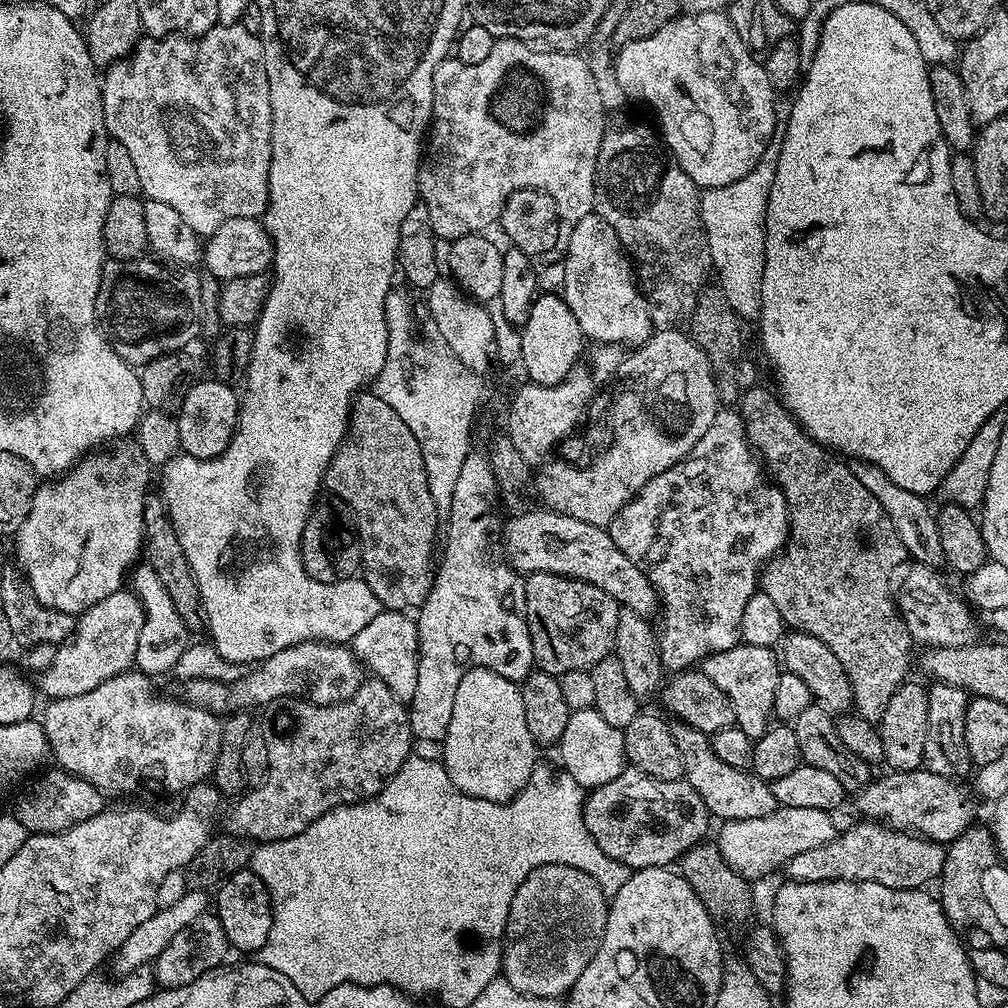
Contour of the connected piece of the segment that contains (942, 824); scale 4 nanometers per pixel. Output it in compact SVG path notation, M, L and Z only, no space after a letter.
M927 770L887 773L881 780L873 779L855 793L856 808L863 819L879 822L889 829L909 834L919 834L925 840L935 840L947 846L957 840L967 828L973 827L976 812L968 801L969 789L950 776L939 776Z

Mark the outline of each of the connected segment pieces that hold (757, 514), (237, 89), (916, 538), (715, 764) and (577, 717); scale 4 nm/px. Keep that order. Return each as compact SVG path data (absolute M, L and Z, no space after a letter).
M720 410L717 411L714 422L710 422L710 430L706 430L706 434L698 438L698 446L694 446L692 453L682 458L682 462L670 466L670 470L658 474L658 478L646 482L646 486L642 486L638 495L626 506L622 506L622 510L618 510L618 514L608 525L606 531L614 542L614 546L618 546L618 550L622 550L622 554L626 554L626 558L630 558L630 562L634 562L634 566L638 566L638 570L642 570L642 574L650 578L660 607L658 612L658 617L660 616L660 624L658 623L660 657L665 669L675 674L699 665L710 654L730 650L734 645L741 643L742 610L746 610L746 602L750 602L750 598L758 591L758 581L765 563L773 559L787 545L790 525L788 504L784 500L784 494L770 479L760 457L749 444L739 411Z
M243 23L217 24L216 27L206 30L195 38L183 34L161 36L159 38L145 35L136 45L131 56L117 60L115 64L103 73L100 86L102 98L102 114L104 125L111 139L117 140L122 146L126 146L135 168L138 170L138 182L140 192L147 199L166 202L173 210L178 210L179 216L184 219L190 230L194 230L197 236L207 238L222 226L224 220L230 218L251 218L248 212L254 212L258 218L263 217L268 209L268 179L270 178L270 158L272 157L272 111L270 110L270 82L266 78L266 66L264 65L264 43L259 35Z
M853 459L850 467L854 478L858 478L858 482L862 482L862 486L866 486L870 494L874 494L874 498L878 498L884 513L890 518L890 522L894 522L894 530L898 530L898 538L902 538L902 546L906 546L909 557L919 558L929 566L943 565L944 556L942 542L938 539L936 512L927 504L929 501L923 496L898 486L898 482L893 482L886 474L886 470L878 466L867 464L864 460Z
M677 723L672 728L674 738L678 742L678 750L682 750L684 763L683 779L686 779L698 792L706 804L709 817L717 821L741 820L742 818L766 818L766 814L774 814L778 807L771 787L751 771L726 766L719 760L712 749L709 733L694 730L688 724Z
M578 708L573 711L566 722L566 730L562 730L558 751L559 763L564 771L586 790L610 783L626 768L623 731L610 726L610 722L606 722L606 718L602 718L602 714L598 714L595 708Z

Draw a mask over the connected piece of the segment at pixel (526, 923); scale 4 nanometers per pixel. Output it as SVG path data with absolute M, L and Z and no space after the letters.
M559 862L533 868L518 886L504 927L502 977L518 994L534 998L563 997L602 942L609 901L604 891L586 874Z

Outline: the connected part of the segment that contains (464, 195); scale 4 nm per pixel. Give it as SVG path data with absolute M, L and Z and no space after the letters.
M497 39L494 50L482 62L477 64L463 64L455 58L446 58L434 70L432 79L432 118L426 133L426 143L422 148L420 169L416 175L416 190L419 203L430 210L430 226L434 226L436 237L457 240L463 236L483 233L499 221L502 210L510 198L518 190L533 188L542 190L554 198L554 206L558 210L561 221L571 225L582 218L593 215L596 203L594 202L594 178L596 177L596 163L598 150L602 146L602 138L606 131L604 124L604 100L600 97L600 88L596 85L596 76L592 68L576 52L558 52L545 50L540 46L522 40Z

